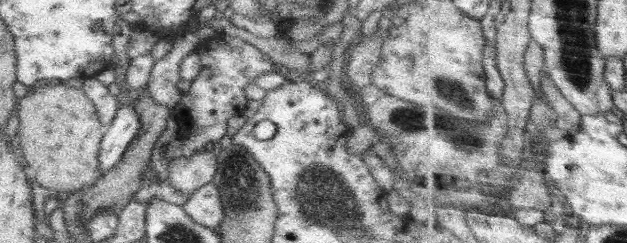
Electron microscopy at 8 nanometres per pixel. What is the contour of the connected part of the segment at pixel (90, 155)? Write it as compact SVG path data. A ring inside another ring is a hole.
M56 81L56 82L45 82L47 85L45 87L34 87L33 93L29 93L29 95L25 95L25 97L21 97L21 99L17 99L17 111L19 113L19 128L18 133L16 136L16 145L17 145L17 154L21 155L23 159L21 160L21 164L25 161L25 165L29 172L32 172L35 181L46 187L47 189L55 191L68 191L68 192L79 192L85 189L87 186L90 186L92 183L95 183L103 172L101 172L101 168L99 168L99 160L98 160L98 153L100 150L100 143L102 137L105 134L105 125L103 125L98 120L98 115L96 112L96 107L94 103L87 97L87 94L82 89L77 89L65 84L63 81Z

